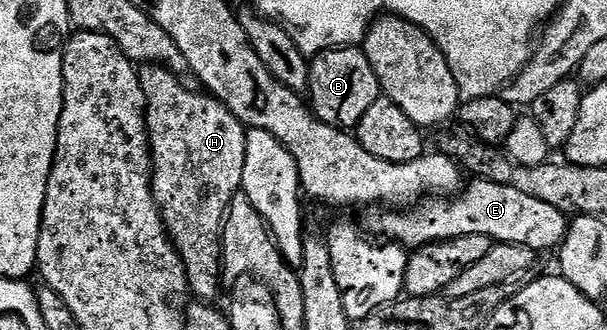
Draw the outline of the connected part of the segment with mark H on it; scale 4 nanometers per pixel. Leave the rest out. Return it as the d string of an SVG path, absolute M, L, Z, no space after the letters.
M144 65L139 68L142 93L148 102L148 143L152 147L152 192L160 207L164 228L182 257L189 292L199 302L215 304L224 279L224 221L230 201L241 194L243 166L246 163L248 132L224 103L199 90L191 91L181 76L166 67Z

